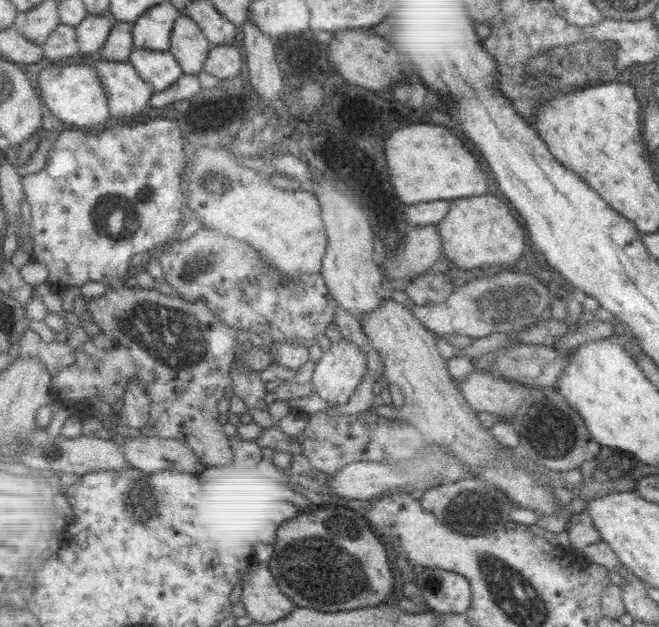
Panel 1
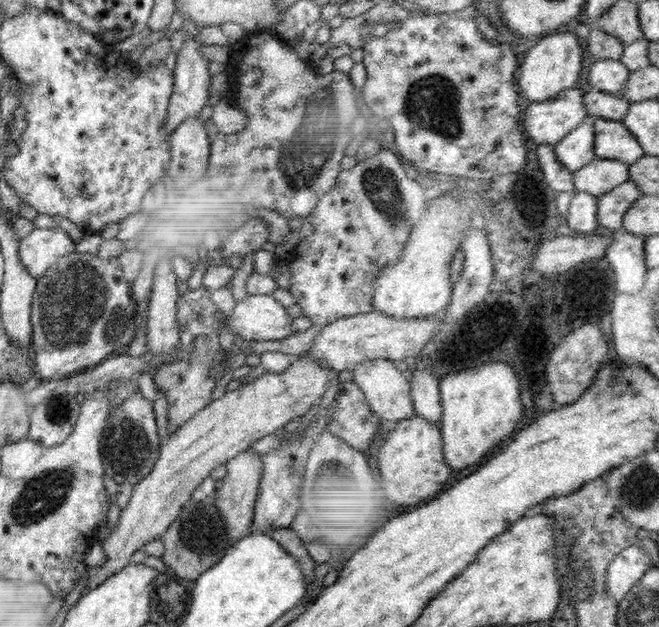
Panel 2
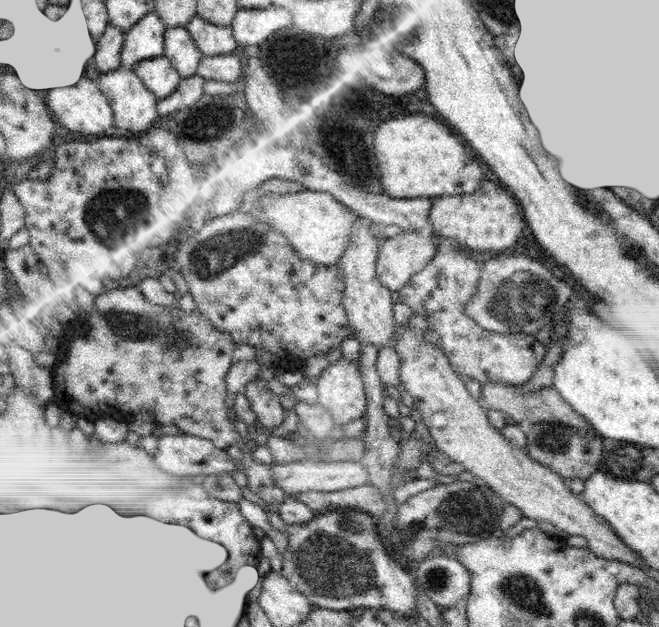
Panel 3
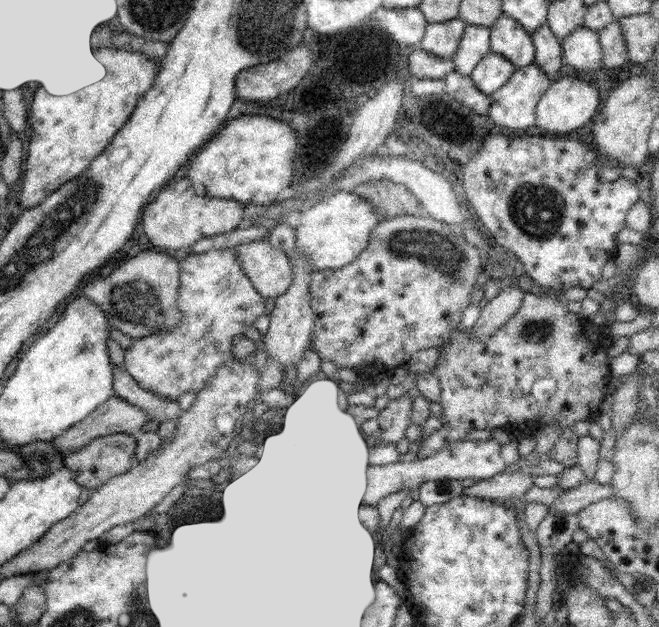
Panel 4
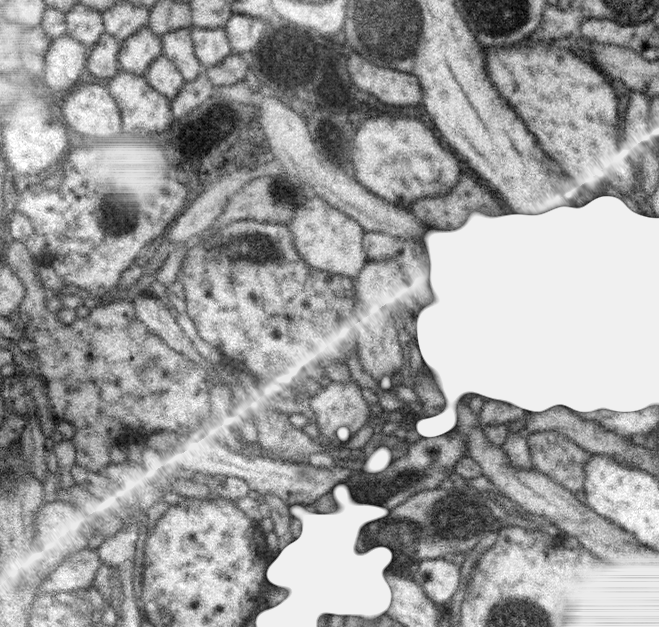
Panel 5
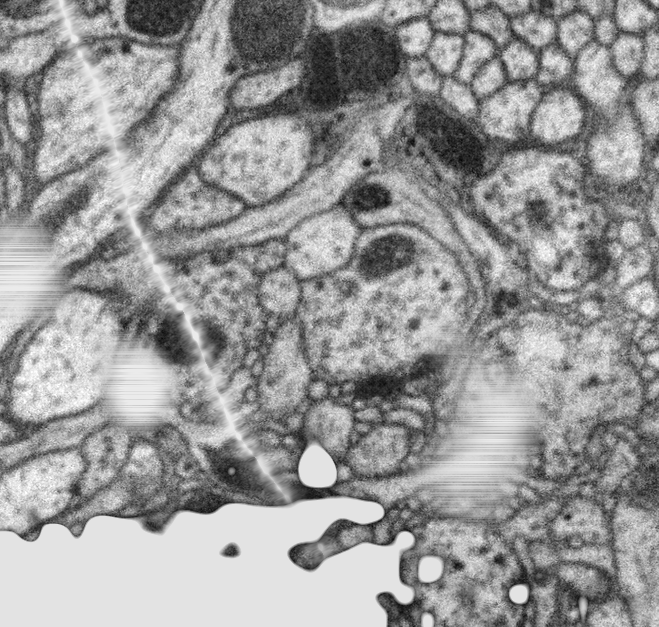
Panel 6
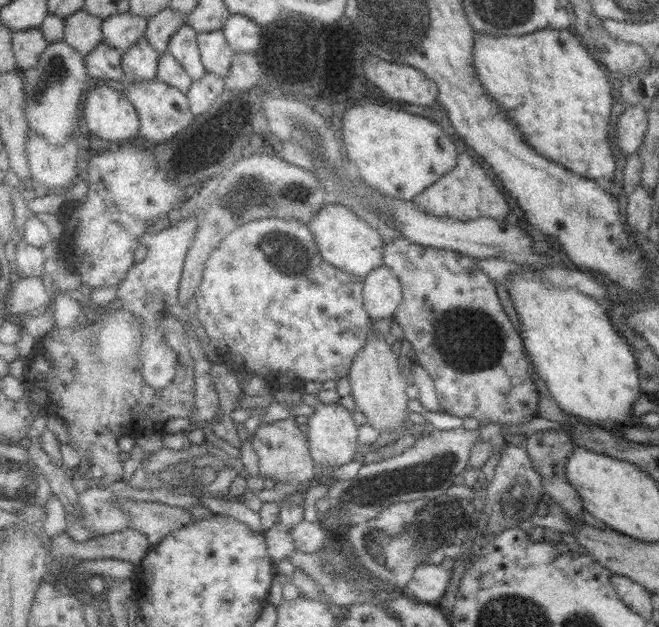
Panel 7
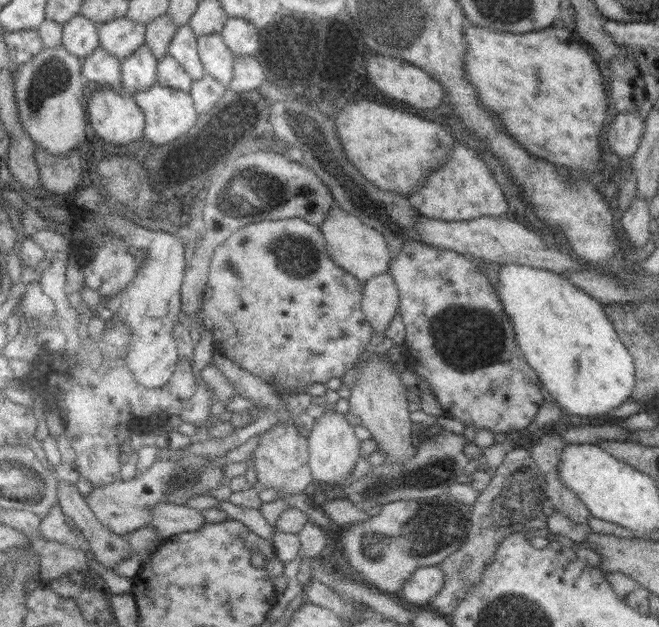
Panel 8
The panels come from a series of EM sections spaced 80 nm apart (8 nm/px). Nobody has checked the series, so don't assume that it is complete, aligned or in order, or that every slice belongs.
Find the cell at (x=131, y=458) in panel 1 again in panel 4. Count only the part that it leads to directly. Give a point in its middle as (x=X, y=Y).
(x=470, y=460)

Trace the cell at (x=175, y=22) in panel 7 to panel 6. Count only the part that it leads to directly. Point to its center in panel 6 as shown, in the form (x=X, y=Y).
(x=489, y=23)

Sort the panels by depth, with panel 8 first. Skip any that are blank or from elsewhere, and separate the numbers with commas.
8, 7, 6, 5, 4, 3, 2, 1

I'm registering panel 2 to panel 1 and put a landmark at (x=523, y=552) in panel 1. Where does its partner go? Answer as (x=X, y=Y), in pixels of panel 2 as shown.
(x=87, y=502)

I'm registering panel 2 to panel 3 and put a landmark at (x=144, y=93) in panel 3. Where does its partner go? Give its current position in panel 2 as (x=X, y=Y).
(x=558, y=137)

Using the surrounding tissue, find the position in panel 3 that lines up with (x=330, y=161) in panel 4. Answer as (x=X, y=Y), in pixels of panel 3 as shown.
(x=333, y=157)

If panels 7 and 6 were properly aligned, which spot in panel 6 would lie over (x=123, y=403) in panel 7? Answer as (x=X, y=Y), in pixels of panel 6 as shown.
(x=538, y=409)

